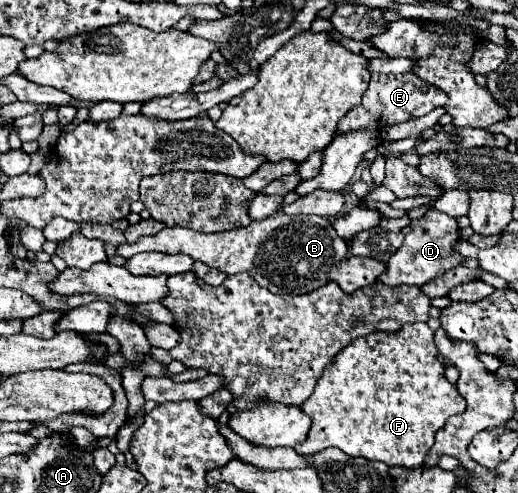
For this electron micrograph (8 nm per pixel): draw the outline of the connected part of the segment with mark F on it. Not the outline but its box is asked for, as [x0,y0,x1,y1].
[296,323,466,469]

